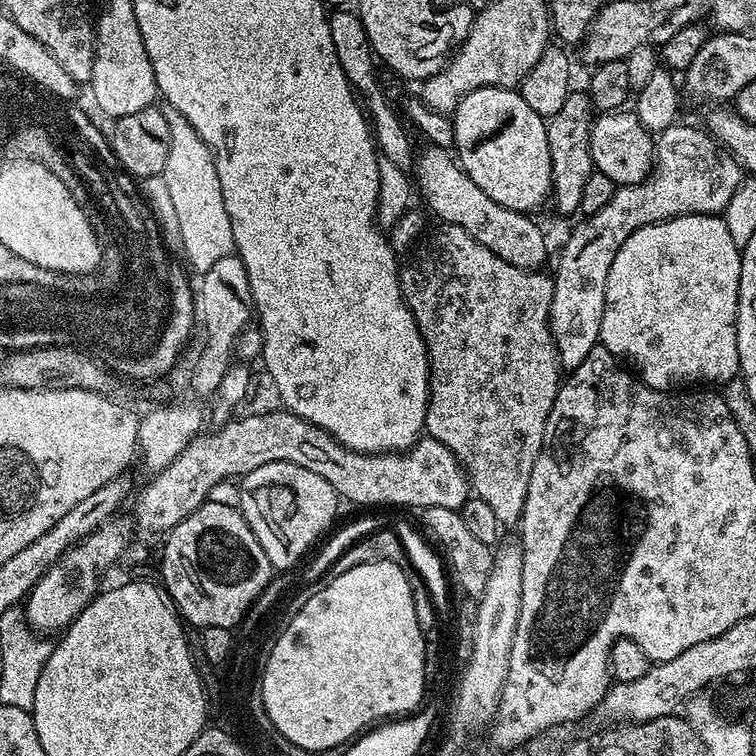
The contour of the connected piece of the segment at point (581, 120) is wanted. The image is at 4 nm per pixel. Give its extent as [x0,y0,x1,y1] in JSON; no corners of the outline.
[547,90,594,212]

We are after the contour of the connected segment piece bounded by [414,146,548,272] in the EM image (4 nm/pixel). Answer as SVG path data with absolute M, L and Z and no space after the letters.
M424 146L421 152L419 149L414 160L414 184L420 187L420 196L428 203L427 211L429 213L432 211L437 216L437 221L462 226L462 230L466 230L466 234L470 234L470 238L482 242L482 246L486 246L486 250L494 250L494 254L498 254L498 258L510 262L510 266L518 266L527 272L545 267L544 259L548 256L548 240L544 237L543 230L532 221L535 219L527 212L506 210L506 206L498 206L498 202L494 202L494 198L486 198L486 194L482 194L482 190L478 186L474 186L472 179L460 167L449 149L431 146Z

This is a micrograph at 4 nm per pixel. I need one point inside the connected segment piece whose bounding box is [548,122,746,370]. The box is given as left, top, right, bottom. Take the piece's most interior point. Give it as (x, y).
(691, 174)

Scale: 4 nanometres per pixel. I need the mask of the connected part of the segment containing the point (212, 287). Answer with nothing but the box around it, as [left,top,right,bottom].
[188,254,254,398]

